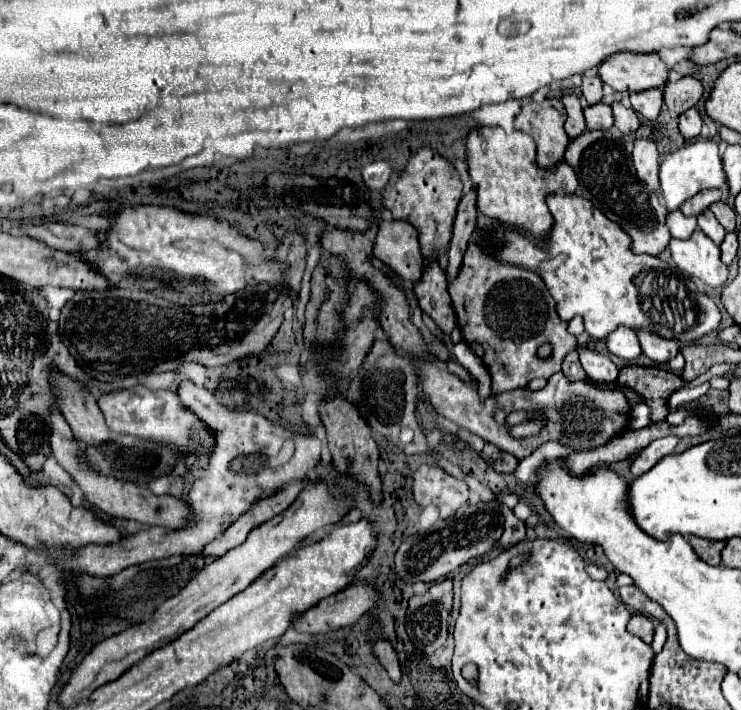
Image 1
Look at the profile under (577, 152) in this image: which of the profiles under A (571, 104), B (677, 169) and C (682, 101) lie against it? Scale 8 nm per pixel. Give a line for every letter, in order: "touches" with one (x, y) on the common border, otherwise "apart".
A: touches (585, 123)
B: touches (663, 205)
C: apart

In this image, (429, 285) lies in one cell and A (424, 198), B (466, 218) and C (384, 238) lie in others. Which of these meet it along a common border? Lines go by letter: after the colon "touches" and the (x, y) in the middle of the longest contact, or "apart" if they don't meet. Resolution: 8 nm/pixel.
A: touches (436, 260)
B: touches (445, 274)
C: touches (422, 273)

